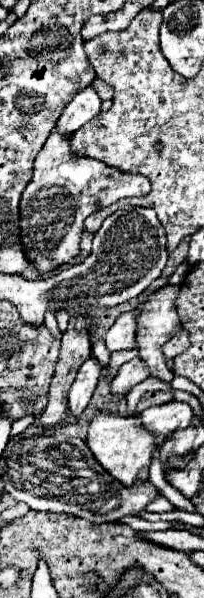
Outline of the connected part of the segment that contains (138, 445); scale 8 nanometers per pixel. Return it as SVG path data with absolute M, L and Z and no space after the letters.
M95 414L87 430L87 446L91 448L97 462L123 486L133 486L137 474L151 466L153 454L157 450L155 436L147 430L139 430L139 416L121 416L121 414Z

